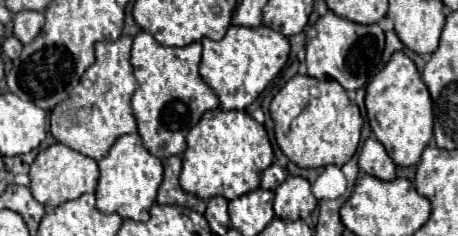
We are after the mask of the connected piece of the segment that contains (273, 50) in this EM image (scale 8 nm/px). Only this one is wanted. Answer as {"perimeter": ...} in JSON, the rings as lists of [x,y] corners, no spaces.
{"perimeter":[[[231,25],[221,41],[203,39],[203,59],[199,65],[201,79],[217,93],[221,109],[245,109],[271,79],[285,67],[289,57],[289,41],[271,27],[235,27]]]}

